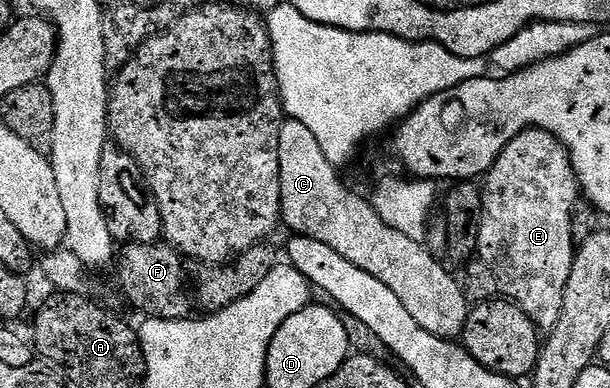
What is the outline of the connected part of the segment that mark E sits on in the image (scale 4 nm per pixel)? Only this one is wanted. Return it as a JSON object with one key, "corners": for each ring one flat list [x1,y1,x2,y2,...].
{"corners":[[526,128,521,134,514,136,501,149,497,162,493,162,493,166,488,170,485,179,482,181,481,191,483,193,483,217,481,218,478,259,483,260,485,266,489,266,489,270,493,270,493,274,497,274,500,293,510,300,511,303,517,305,535,323,536,328,544,333,549,333,553,330,553,326,557,326,557,318,561,318,561,302,565,298,565,286,569,282,569,274,573,270,577,247,571,233,571,215,573,214,573,206,581,198,581,189,579,187,579,180,575,177,575,171,571,165,569,154,565,150,563,143,557,138,553,138,553,134,549,134,540,128]]}

